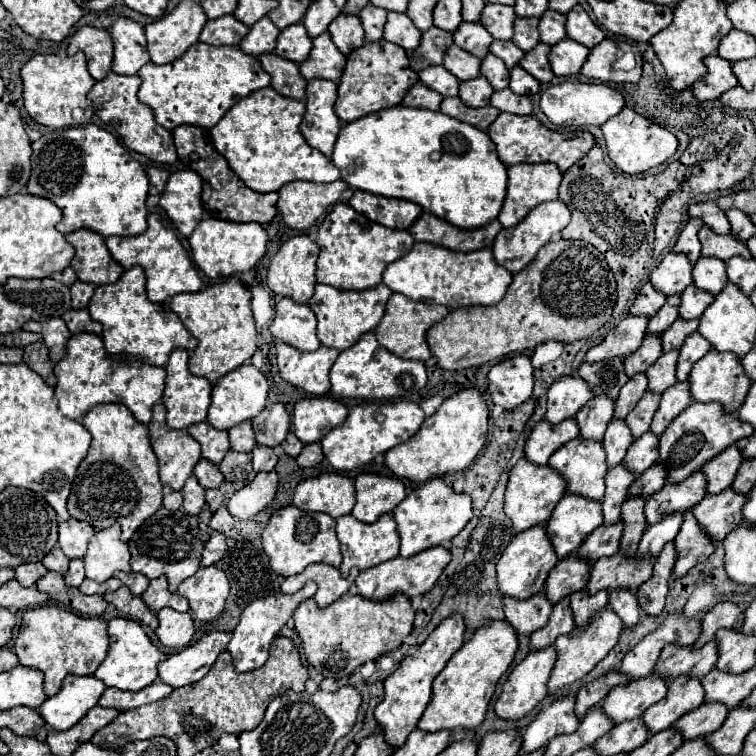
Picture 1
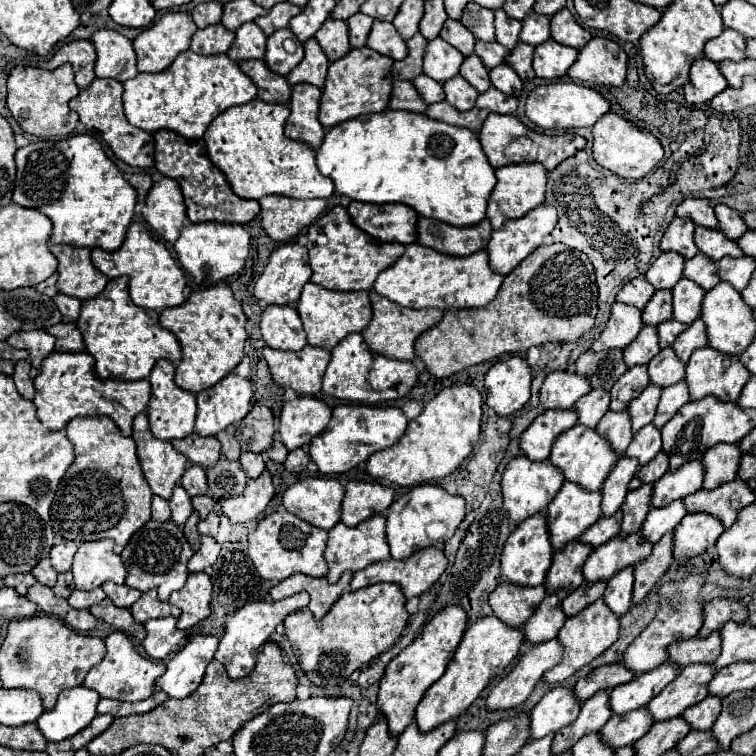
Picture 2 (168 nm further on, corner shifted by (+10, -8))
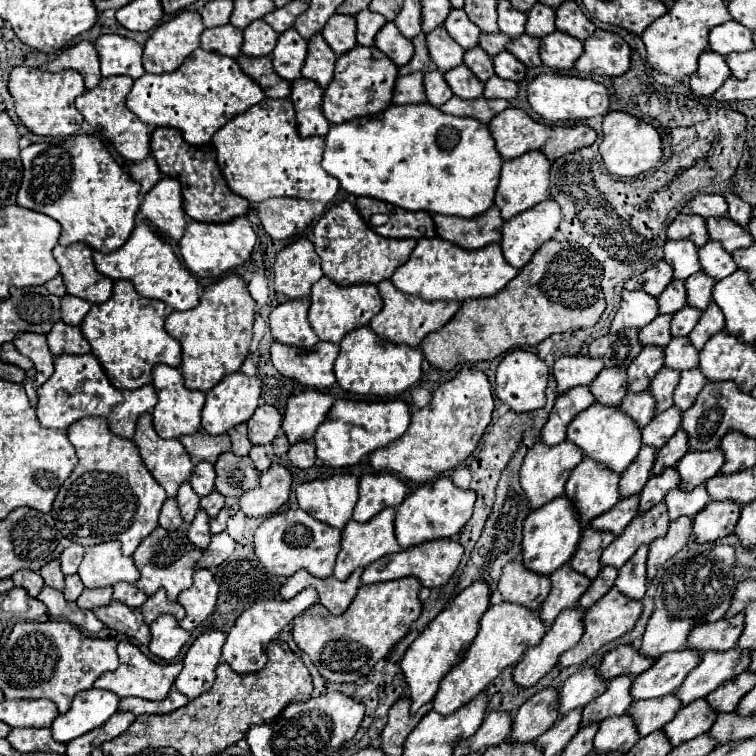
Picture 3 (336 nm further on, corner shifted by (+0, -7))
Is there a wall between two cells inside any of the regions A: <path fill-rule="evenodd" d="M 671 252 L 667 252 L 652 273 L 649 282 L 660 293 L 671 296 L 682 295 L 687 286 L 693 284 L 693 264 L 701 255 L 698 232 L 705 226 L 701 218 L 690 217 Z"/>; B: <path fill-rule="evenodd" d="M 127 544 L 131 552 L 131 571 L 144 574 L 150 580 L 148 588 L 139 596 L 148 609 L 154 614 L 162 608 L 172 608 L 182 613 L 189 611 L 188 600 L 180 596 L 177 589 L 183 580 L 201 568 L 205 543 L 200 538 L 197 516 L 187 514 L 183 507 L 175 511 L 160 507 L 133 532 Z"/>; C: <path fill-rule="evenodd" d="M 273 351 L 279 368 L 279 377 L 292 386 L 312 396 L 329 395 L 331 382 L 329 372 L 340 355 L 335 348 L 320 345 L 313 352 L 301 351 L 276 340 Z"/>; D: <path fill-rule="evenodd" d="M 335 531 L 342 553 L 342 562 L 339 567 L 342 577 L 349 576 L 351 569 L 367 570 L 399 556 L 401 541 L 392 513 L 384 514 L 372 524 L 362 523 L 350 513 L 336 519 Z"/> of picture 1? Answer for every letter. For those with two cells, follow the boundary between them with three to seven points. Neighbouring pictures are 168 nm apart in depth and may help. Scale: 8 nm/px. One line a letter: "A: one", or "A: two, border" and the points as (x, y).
A: two, border (672, 251), (681, 252), (692, 265)
B: two, border (150, 580), (162, 575), (167, 581), (167, 588), (176, 593)
C: one
D: one

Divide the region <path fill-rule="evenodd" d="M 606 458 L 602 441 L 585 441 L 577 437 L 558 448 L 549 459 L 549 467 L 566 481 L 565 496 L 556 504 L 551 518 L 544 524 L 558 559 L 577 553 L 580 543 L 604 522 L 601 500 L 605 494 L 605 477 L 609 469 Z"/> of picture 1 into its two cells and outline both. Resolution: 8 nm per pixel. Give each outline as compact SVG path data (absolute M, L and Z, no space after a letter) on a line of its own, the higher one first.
M581 437L569 440L558 448L549 459L548 465L565 478L565 493L601 501L605 494L605 477L608 472L606 454L602 441L585 441Z
M565 493L544 525L557 558L561 559L577 553L580 543L603 522L601 501Z

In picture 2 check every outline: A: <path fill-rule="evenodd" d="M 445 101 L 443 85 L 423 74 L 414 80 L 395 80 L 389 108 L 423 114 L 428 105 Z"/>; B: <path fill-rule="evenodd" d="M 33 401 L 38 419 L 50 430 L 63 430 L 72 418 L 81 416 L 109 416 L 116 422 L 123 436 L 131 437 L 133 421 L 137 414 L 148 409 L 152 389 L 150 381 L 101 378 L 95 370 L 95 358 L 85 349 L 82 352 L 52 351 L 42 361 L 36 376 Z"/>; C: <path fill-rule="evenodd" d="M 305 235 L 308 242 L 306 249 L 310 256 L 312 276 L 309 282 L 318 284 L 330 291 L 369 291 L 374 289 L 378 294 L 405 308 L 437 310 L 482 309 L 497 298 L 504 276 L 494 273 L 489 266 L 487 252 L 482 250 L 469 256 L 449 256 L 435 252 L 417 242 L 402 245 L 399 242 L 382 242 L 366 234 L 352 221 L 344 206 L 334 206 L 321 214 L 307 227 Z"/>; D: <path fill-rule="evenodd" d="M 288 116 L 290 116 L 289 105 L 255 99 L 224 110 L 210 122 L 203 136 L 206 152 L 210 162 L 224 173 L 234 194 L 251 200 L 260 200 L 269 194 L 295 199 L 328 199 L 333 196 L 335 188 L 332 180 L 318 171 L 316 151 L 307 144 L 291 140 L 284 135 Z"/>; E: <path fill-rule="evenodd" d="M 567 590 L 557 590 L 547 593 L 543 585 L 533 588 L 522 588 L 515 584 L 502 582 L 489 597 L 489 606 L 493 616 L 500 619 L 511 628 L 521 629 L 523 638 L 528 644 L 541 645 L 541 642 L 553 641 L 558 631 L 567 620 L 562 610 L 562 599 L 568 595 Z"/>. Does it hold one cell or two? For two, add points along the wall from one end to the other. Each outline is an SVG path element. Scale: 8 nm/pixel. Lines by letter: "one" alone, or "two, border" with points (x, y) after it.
A: two, border (411, 81), (417, 93), (429, 104)
B: one
C: two, border (405, 245), (404, 251), (393, 264), (386, 267), (375, 278), (372, 284), (373, 288)
D: one
E: two, border (547, 593), (534, 611), (521, 629)

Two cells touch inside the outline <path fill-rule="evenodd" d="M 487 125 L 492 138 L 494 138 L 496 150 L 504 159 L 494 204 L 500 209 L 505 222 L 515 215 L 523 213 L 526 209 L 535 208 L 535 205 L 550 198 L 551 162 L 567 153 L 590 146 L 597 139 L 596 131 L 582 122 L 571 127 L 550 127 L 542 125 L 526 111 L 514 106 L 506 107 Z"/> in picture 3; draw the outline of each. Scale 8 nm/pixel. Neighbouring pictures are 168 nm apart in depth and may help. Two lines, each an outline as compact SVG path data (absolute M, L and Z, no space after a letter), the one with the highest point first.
M514 106L506 107L504 111L493 117L487 125L490 128L492 138L494 138L496 150L504 160L516 159L524 153L529 153L529 151L540 151L546 155L548 160L553 162L567 153L592 145L597 139L596 131L582 122L571 127L550 127L549 125L542 125L526 111Z
M529 151L516 159L504 160L494 196L494 204L500 209L505 222L515 215L523 213L526 209L535 208L535 205L550 198L550 166L551 161L540 151Z

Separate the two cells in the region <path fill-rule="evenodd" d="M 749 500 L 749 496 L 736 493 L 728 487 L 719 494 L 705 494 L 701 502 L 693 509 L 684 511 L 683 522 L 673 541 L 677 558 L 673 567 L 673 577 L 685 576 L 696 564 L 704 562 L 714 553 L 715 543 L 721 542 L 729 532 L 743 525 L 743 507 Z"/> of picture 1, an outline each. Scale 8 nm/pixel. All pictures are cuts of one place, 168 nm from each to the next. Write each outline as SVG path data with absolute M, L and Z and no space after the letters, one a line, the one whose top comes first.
M728 487L719 494L706 493L692 512L701 529L718 543L724 540L729 532L744 524L743 507L748 500L748 495L736 493Z
M692 509L683 513L683 522L673 541L677 558L673 567L673 577L685 576L696 564L704 562L714 553L715 541L696 521Z

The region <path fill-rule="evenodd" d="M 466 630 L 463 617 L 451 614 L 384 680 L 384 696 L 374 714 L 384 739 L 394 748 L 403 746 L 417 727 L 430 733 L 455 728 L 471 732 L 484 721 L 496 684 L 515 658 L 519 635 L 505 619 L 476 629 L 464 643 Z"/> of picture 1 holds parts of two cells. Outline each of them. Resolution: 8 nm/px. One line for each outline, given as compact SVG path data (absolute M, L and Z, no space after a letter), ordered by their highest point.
M459 613L451 614L448 619L438 623L428 638L412 654L405 656L394 673L384 680L384 696L376 705L374 714L379 730L384 733L384 739L394 748L403 746L408 735L417 728L422 713L430 703L433 682L464 644L466 630L463 617Z
M505 619L492 621L476 629L472 638L454 653L444 670L436 676L430 703L422 713L417 727L430 733L444 729L453 731L455 728L471 732L482 724L496 684L510 668L518 645L519 635Z

